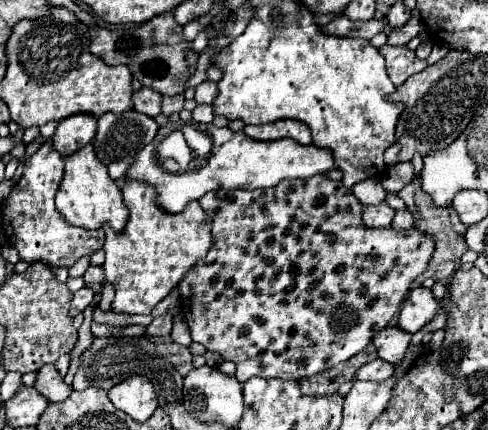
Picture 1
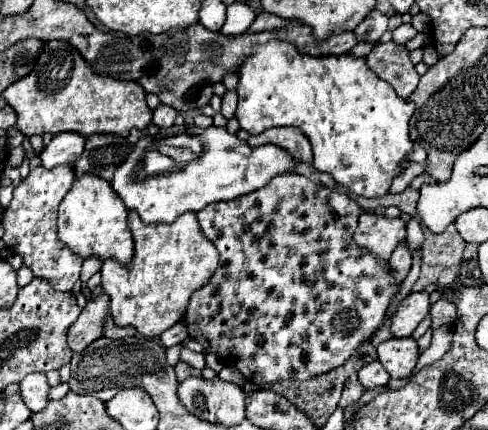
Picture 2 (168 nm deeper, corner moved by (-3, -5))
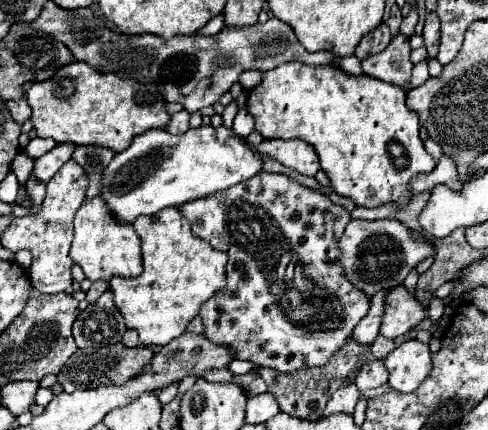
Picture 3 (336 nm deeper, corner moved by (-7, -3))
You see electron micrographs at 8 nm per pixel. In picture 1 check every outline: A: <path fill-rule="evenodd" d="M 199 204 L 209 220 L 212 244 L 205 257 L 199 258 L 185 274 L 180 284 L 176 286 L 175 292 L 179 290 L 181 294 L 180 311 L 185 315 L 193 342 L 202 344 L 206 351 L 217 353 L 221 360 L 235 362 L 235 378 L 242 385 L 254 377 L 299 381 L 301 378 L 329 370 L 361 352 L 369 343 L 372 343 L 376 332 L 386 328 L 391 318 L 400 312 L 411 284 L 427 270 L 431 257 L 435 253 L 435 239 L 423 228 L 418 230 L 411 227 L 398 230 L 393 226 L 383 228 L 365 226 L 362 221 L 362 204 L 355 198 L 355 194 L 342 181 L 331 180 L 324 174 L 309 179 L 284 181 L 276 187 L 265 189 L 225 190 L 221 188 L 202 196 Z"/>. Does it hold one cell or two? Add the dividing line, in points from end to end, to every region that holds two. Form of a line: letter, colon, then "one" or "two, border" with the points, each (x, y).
A: one

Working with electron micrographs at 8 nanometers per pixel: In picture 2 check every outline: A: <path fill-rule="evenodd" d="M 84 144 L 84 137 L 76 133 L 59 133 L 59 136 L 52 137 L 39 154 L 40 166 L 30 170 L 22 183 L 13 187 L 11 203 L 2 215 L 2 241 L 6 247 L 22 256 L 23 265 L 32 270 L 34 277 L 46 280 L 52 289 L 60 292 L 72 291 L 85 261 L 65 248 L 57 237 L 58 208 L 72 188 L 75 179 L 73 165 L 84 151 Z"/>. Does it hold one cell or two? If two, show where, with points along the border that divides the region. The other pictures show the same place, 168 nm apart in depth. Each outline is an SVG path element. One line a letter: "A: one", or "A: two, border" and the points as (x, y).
A: two, border (41, 163), (46, 168), (51, 168), (60, 163), (67, 163), (72, 166)

